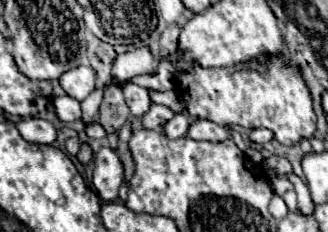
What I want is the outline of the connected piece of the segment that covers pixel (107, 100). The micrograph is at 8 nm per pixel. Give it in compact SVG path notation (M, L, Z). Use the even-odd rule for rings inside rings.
M124 83L110 84L104 91L104 99L100 105L100 119L98 123L106 129L106 133L118 133L118 129L128 119L128 105L122 99Z

